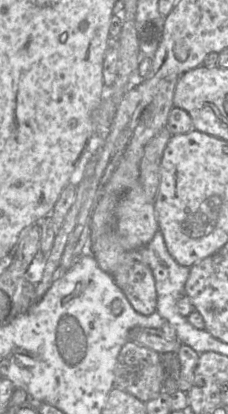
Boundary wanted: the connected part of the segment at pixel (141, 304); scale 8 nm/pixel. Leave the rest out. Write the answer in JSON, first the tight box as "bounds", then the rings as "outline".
{"bounds":[112,250,157,316],"outline":[[[139,250],[125,251],[119,257],[112,278],[135,311],[144,316],[157,311],[154,276]]]}

